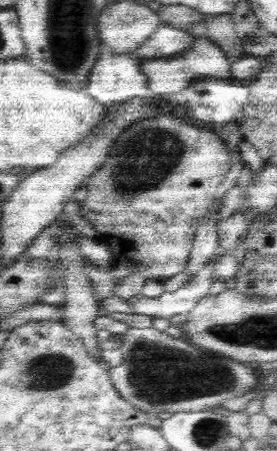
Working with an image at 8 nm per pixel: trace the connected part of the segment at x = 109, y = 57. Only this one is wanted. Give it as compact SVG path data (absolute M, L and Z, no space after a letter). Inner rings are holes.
M102 51L85 84L87 94L106 106L152 97L148 79L142 75L139 66L140 60L133 55Z

